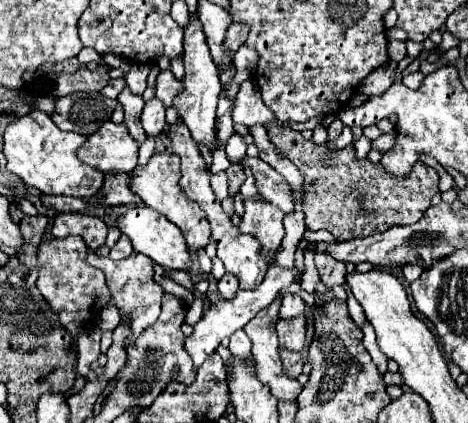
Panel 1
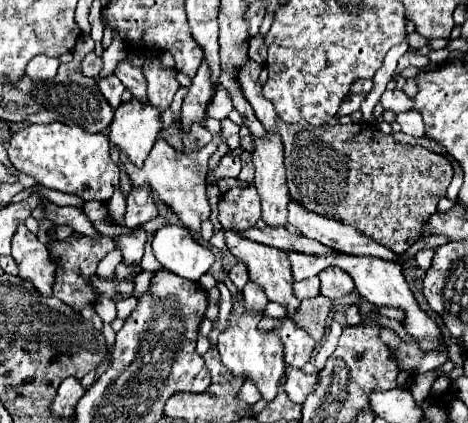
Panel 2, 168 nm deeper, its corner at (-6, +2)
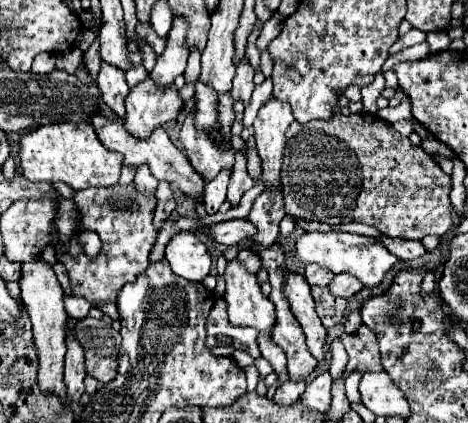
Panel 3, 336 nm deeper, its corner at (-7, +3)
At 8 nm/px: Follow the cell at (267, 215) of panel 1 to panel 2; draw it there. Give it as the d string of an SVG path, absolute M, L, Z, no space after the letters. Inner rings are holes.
M266 132L262 138L252 136L252 142L252 158L256 166L254 186L262 198L262 218L268 226L286 226L290 196L286 186L282 140L276 132Z

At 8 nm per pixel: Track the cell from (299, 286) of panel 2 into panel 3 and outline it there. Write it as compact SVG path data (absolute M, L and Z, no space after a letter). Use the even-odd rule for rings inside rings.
M307 265L307 267L305 267L305 281L307 281L311 287L313 287L313 285L325 287L325 285L331 283L331 279L333 279L333 273L327 271L327 269L321 269L321 267L315 267L315 265Z

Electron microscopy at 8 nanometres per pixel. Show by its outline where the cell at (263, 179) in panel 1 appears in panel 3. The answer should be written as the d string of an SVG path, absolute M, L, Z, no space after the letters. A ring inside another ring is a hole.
M385 235L375 237L375 241L379 241L391 255L407 261L407 259L417 259L425 253L423 245L419 241L403 241L403 239L391 239Z

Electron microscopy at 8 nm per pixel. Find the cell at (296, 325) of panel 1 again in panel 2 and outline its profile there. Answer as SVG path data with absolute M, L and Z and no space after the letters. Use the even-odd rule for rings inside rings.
M314 296L310 300L302 300L302 306L292 320L302 330L306 330L314 340L322 340L326 332L326 320L330 318L332 308L334 308L334 302L330 298Z

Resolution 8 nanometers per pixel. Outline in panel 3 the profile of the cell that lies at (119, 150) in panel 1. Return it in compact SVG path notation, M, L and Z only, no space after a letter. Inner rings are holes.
M147 77L133 87L125 99L125 131L137 139L147 139L155 129L173 121L183 107L177 95L177 87L171 91L159 91Z

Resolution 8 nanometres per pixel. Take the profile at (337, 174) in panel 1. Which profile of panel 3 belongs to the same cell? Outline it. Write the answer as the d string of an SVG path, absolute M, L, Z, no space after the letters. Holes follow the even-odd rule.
M335 113L327 121L293 123L287 129L287 147L281 171L285 211L321 223L365 223L377 227L387 237L399 239L423 239L425 235L443 237L451 227L451 177L443 173L439 163L409 141L409 137L399 135L391 123L369 115L343 115Z

